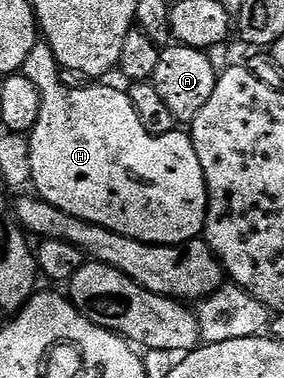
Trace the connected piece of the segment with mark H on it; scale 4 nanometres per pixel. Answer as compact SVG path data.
M46 43L30 51L24 69L32 71L41 55L50 62L48 69L31 78L40 88L44 106L29 140L31 184L36 185L40 200L78 219L147 241L149 245L182 245L197 240L203 234L204 217L208 214L208 188L204 185L202 163L198 163L191 136L183 131L161 137L148 133L146 127L142 127L142 119L138 119L138 111L134 111L134 103L126 95L84 97L88 96L85 90L66 87L58 79L62 66Z

